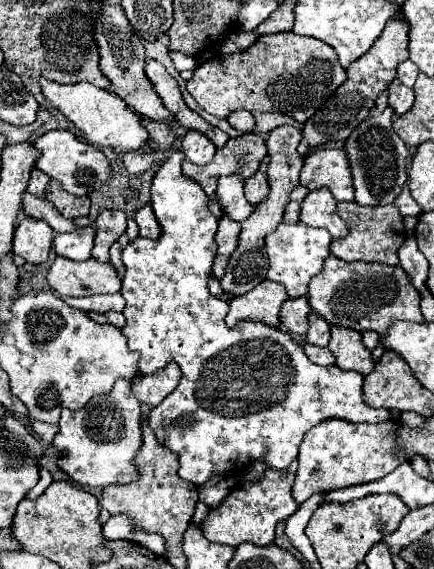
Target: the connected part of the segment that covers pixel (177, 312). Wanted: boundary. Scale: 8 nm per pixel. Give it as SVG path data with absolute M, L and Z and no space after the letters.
M173 151L171 157L161 165L161 169L155 173L153 177L153 187L151 187L151 207L155 211L155 217L159 219L161 223L161 237L151 241L151 239L135 239L133 243L127 243L123 247L123 265L125 265L125 277L123 277L123 287L121 287L121 293L113 293L113 295L91 295L91 297L65 297L63 301L69 305L69 307L75 307L79 311L101 311L101 313L107 313L107 311L121 311L123 307L123 315L127 319L125 327L121 329L123 335L127 337L129 341L129 347L133 351L139 351L141 353L141 359L139 359L139 366L141 375L150 375L159 369L163 369L167 363L175 361L179 367L181 367L181 373L183 373L183 379L179 383L179 387L171 393L171 397L167 397L161 405L157 405L155 409L151 409L149 417L147 417L147 423L149 427L153 429L157 441L171 449L173 453L177 453L179 457L179 477L185 479L185 481L191 481L195 483L195 486L199 487L203 483L207 483L207 479L215 477L215 475L231 475L239 469L247 469L251 461L263 461L267 465L271 465L273 469L287 469L293 461L295 461L295 455L297 455L297 449L299 449L299 443L303 439L303 435L319 425L321 421L327 421L327 419L343 419L343 421L351 421L351 423L381 423L381 421L387 421L389 419L389 411L383 408L367 407L361 399L361 385L363 385L363 375L359 375L357 371L345 371L337 365L329 365L329 367L319 367L315 363L309 361L309 357L303 353L303 347L293 341L293 337L289 333L283 333L281 329L273 329L261 321L245 321L245 323L237 323L235 327L227 327L225 325L225 315L229 311L229 303L227 301L221 301L217 297L213 297L207 289L207 277L211 275L211 265L213 265L213 257L215 257L215 251L217 251L217 245L215 245L215 229L217 229L217 219L213 217L213 213L209 211L209 197L203 193L203 189L193 181L193 179L187 179L183 177L181 173L181 163L183 163L183 153L181 151Z

